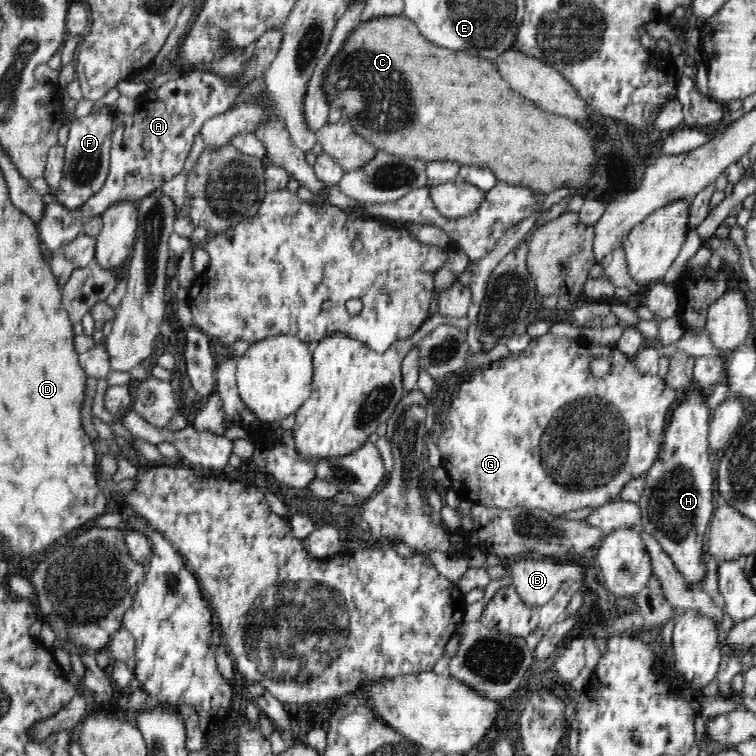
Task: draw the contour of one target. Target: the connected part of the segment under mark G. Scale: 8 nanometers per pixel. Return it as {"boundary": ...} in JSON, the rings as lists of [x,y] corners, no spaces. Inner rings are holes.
{"boundary":[[[551,332],[542,336],[531,338],[525,350],[518,354],[509,355],[490,364],[485,370],[472,370],[472,376],[468,382],[464,382],[458,390],[458,395],[448,410],[448,418],[445,421],[445,428],[440,439],[437,440],[438,453],[441,454],[441,467],[448,473],[450,486],[460,499],[469,500],[472,503],[479,503],[488,508],[500,508],[511,510],[522,506],[523,508],[540,508],[553,516],[563,515],[591,507],[592,510],[605,506],[609,501],[614,501],[619,492],[634,478],[648,476],[650,468],[658,460],[661,452],[662,442],[665,440],[664,428],[666,428],[666,412],[676,402],[678,392],[667,382],[663,382],[657,376],[642,373],[636,368],[630,357],[622,354],[615,346],[592,346],[588,348],[578,340],[568,336],[556,336]],[[593,356],[610,359],[610,371],[604,377],[594,377],[590,371],[590,359]]]}

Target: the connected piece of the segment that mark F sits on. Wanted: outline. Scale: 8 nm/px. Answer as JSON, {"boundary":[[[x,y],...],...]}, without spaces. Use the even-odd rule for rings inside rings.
{"boundary":[[[108,112],[90,113],[68,125],[68,140],[65,144],[63,178],[55,187],[56,199],[66,208],[80,208],[107,180],[111,159],[112,122],[115,115]]]}

